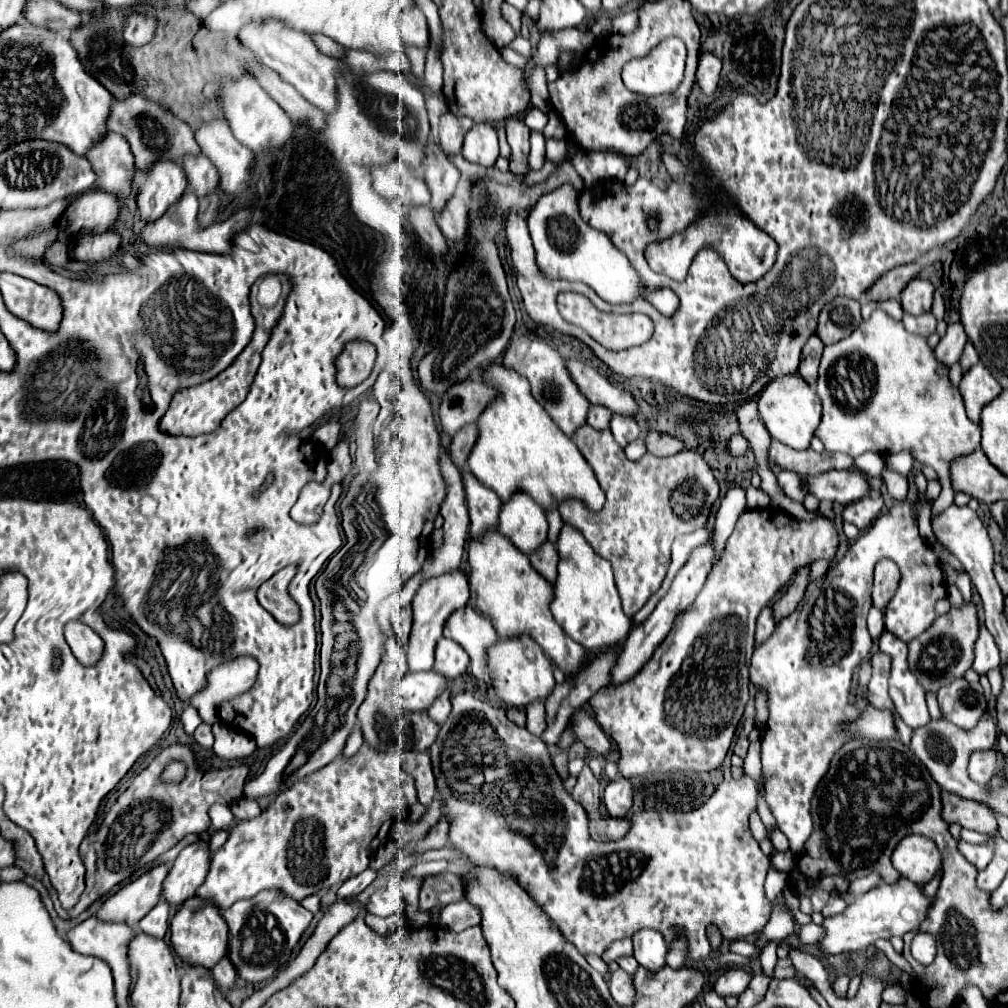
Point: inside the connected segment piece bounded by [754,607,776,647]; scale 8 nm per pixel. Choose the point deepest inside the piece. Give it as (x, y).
(765, 626)

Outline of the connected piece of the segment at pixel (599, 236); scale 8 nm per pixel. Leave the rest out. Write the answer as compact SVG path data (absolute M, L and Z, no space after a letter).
M564 185L542 195L528 215L528 227L536 249L536 261L546 275L554 279L580 279L582 275L582 282L611 304L632 303L642 297L664 315L672 315L678 309L678 297L672 289L662 287L656 291L646 291L640 275L630 265L628 257L614 249L616 245L610 241L610 237L582 221L578 213L578 191L574 187Z

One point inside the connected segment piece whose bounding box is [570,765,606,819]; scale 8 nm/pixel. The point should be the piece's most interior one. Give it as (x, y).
(586, 792)

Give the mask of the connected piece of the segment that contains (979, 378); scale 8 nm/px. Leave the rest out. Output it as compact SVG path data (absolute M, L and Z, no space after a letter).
M982 363L974 365L960 381L960 395L964 399L964 407L966 413L970 417L970 421L974 421L976 425L980 423L980 411L994 401L1002 387L1000 383L990 375L990 371L986 371L986 367Z

